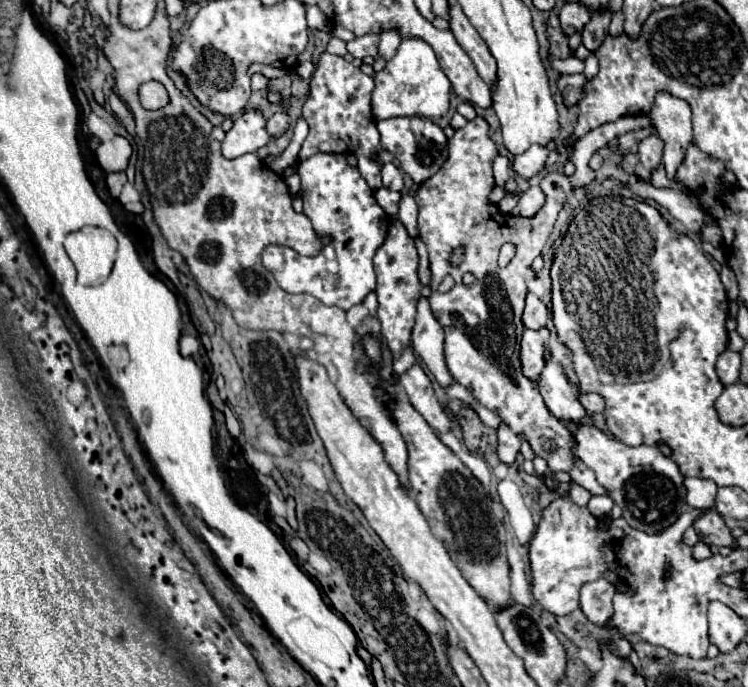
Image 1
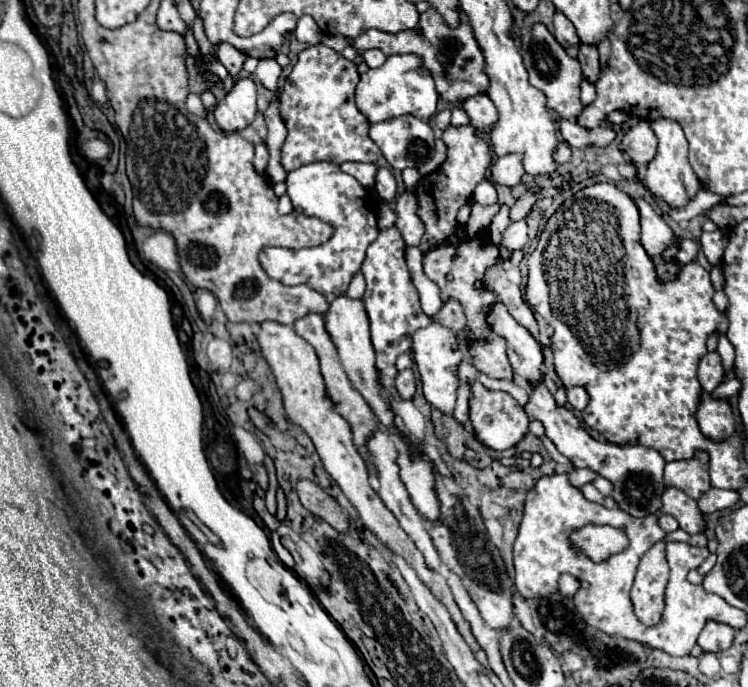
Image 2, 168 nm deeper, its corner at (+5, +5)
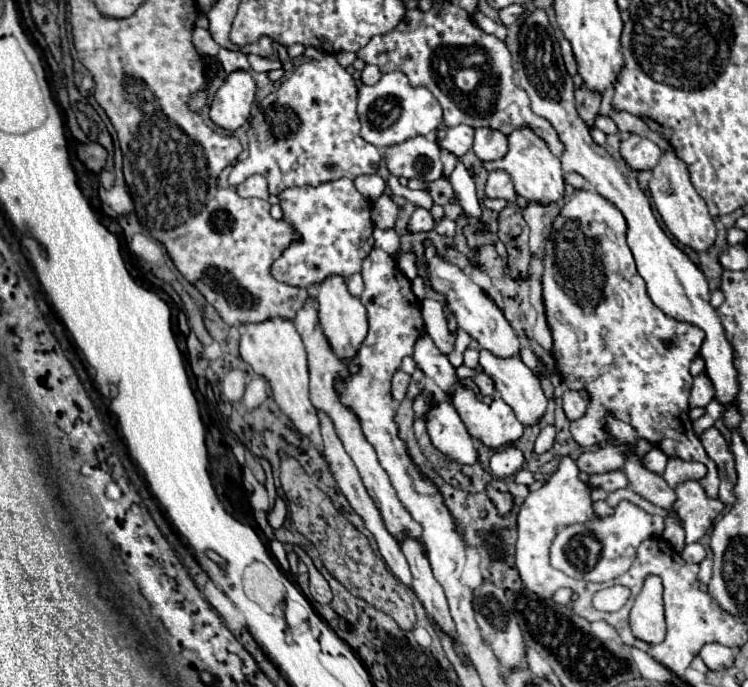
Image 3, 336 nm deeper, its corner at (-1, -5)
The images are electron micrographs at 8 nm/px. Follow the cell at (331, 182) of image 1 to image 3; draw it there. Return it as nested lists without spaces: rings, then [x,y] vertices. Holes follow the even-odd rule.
[[[336,179],[316,187],[290,187],[284,189],[278,199],[284,221],[300,231],[302,241],[288,247],[288,251],[272,263],[272,277],[276,281],[292,287],[310,287],[320,285],[332,275],[340,275],[348,281],[354,273],[362,271],[362,261],[374,249],[372,203],[358,193],[350,179]]]

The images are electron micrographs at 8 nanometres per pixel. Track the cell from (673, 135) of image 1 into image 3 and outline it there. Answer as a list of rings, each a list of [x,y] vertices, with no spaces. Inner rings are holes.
[[[670,147],[664,151],[660,163],[652,169],[652,179],[650,179],[648,189],[650,189],[656,211],[660,213],[664,225],[680,243],[690,245],[694,251],[706,251],[714,243],[714,239],[716,239],[714,221],[708,213],[704,199],[698,195],[698,191],[692,185],[688,165],[680,159],[676,149]]]

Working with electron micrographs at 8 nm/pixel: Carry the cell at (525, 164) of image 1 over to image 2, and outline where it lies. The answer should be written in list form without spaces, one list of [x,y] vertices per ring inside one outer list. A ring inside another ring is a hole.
[[[504,155],[504,157],[498,157],[492,165],[492,181],[498,183],[498,185],[506,185],[506,187],[514,187],[520,183],[522,175],[524,175],[524,169],[522,169],[522,159],[520,155]]]

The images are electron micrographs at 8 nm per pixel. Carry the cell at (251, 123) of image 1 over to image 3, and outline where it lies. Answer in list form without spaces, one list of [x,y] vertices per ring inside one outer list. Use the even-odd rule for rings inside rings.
[[[234,71],[220,85],[210,105],[210,119],[214,125],[236,131],[250,119],[256,97],[256,83],[248,71]]]

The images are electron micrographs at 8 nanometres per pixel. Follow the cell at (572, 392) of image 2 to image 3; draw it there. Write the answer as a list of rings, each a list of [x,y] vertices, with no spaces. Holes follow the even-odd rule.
[[[564,391],[564,397],[562,397],[562,407],[564,407],[564,413],[570,421],[574,419],[580,419],[586,409],[588,409],[588,401],[586,397],[580,393],[580,391]]]

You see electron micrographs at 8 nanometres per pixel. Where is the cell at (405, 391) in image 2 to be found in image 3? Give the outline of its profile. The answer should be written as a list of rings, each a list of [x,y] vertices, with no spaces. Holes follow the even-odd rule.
[[[396,371],[394,379],[392,379],[392,397],[396,403],[400,403],[406,397],[408,385],[410,385],[410,375],[406,375],[404,371]]]

